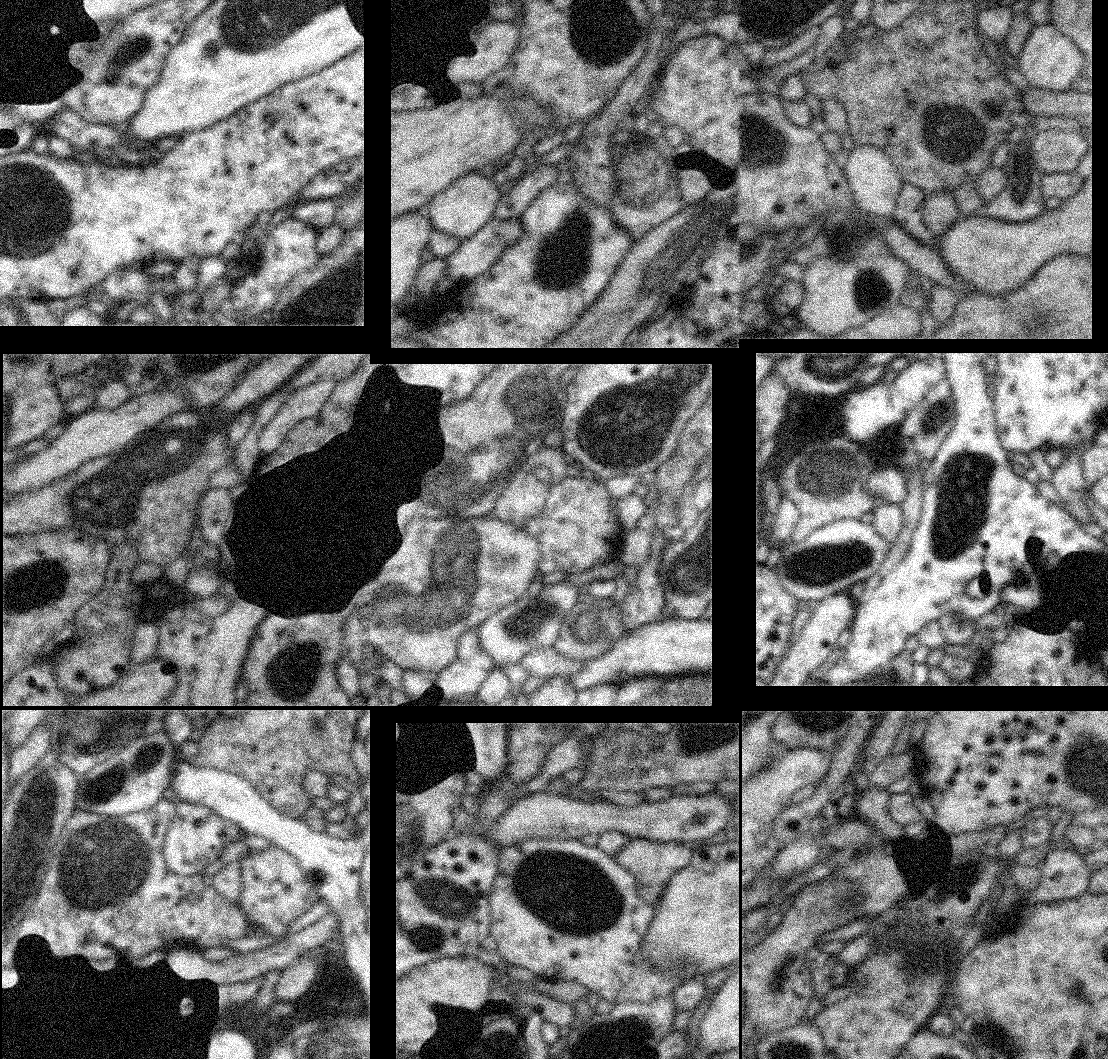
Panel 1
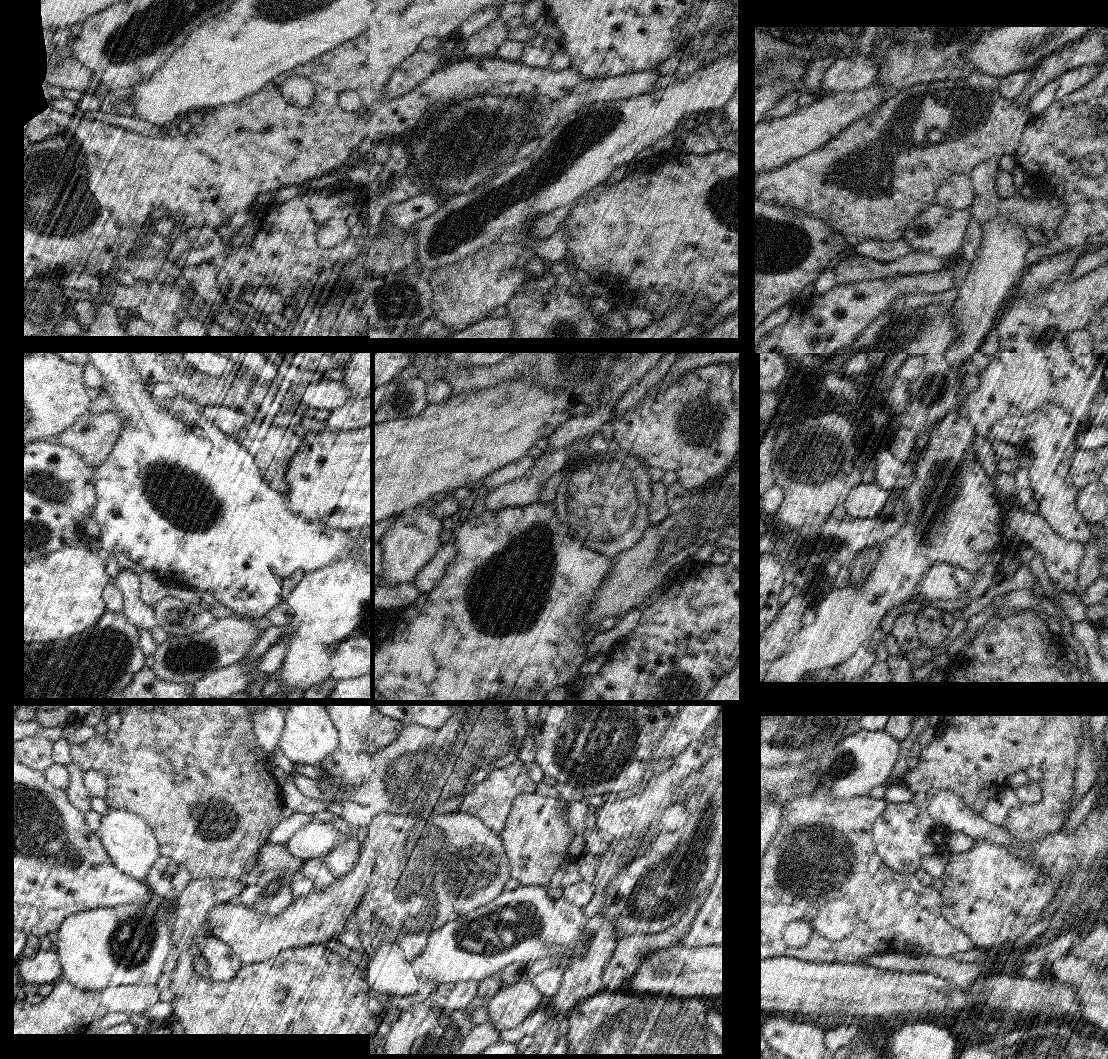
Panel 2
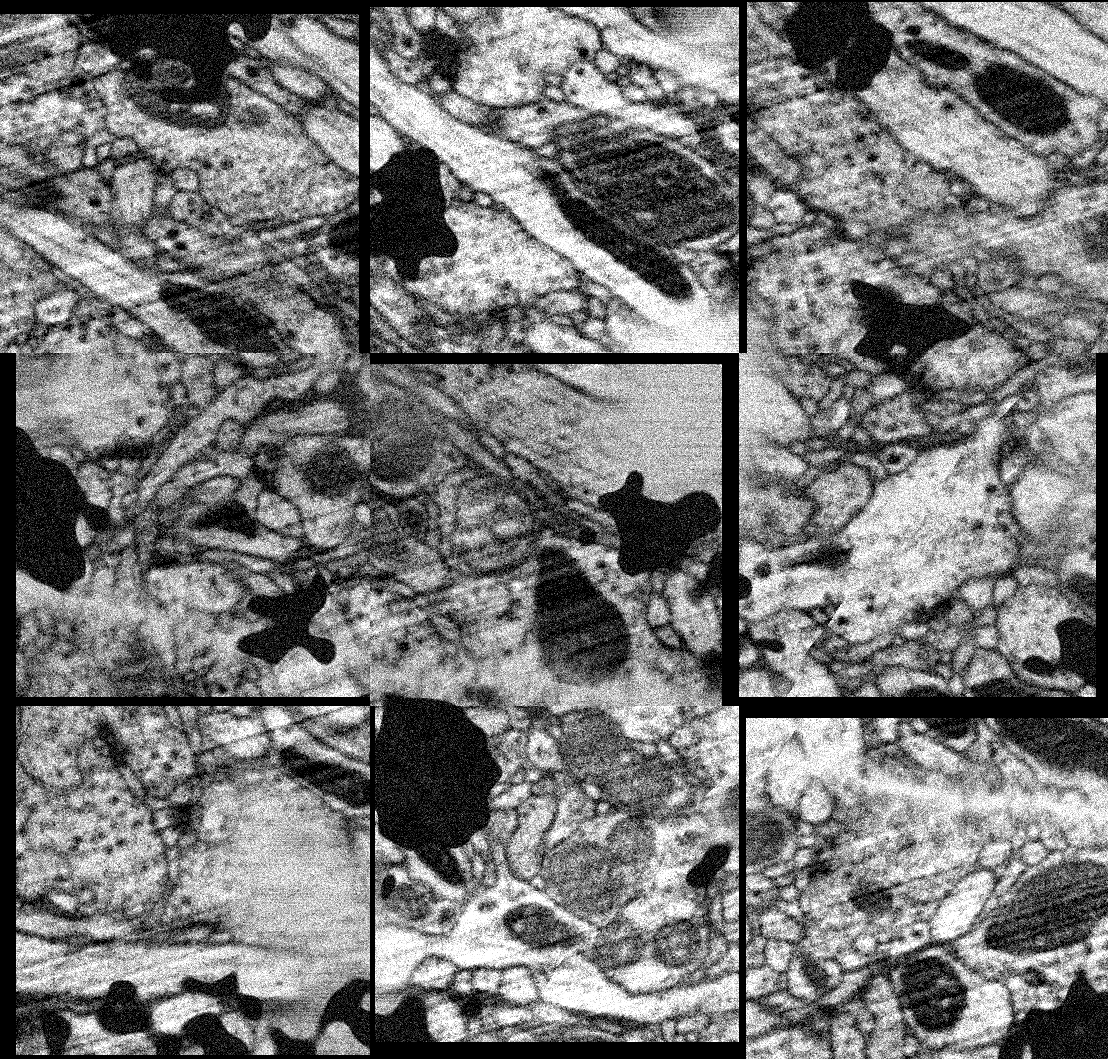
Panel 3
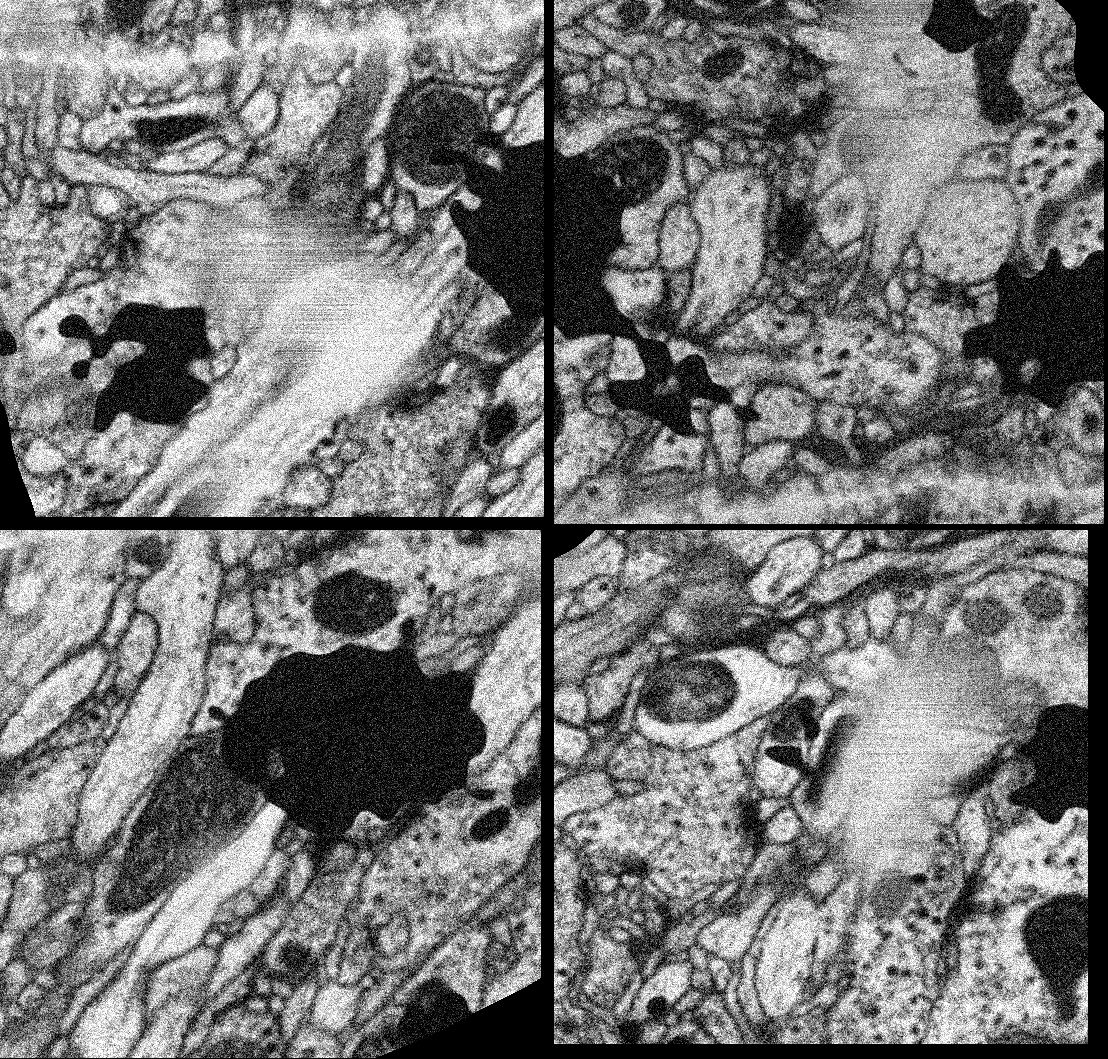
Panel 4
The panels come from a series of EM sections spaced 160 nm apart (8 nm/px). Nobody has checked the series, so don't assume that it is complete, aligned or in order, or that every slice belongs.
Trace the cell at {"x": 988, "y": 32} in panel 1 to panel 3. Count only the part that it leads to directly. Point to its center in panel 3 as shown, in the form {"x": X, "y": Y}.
{"x": 815, "y": 806}

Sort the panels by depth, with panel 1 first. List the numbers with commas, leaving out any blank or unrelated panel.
1, 2, 3, 4

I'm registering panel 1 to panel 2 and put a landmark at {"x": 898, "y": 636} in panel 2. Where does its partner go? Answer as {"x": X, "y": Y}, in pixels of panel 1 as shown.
{"x": 924, "y": 647}

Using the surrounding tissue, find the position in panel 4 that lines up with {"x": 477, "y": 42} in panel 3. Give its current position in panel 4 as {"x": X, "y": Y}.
{"x": 96, "y": 1010}

